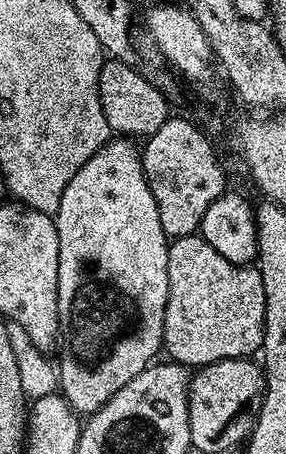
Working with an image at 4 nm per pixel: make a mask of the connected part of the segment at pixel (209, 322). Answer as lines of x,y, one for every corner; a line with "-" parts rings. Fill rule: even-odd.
199,235
192,237
176,238
169,246
169,254
167,255
167,307
165,308
165,318
163,319
163,349
167,354
170,353
172,360
176,364
186,367
200,367
202,365
210,365
216,361
223,359
235,359
236,357
254,356
253,352
260,350
265,343
265,288
263,287
263,279
261,278
260,268
254,267
252,264
236,265
227,259
223,259
223,255
219,255
219,251
215,251
215,247
211,247
211,243
207,243

